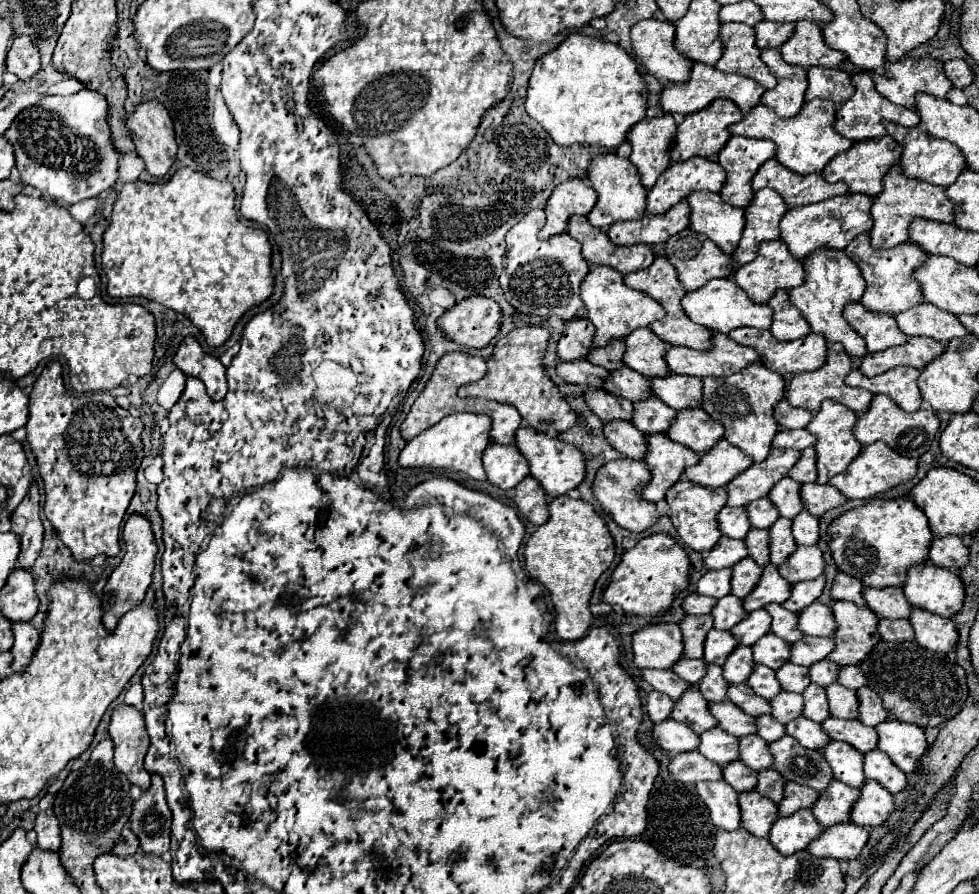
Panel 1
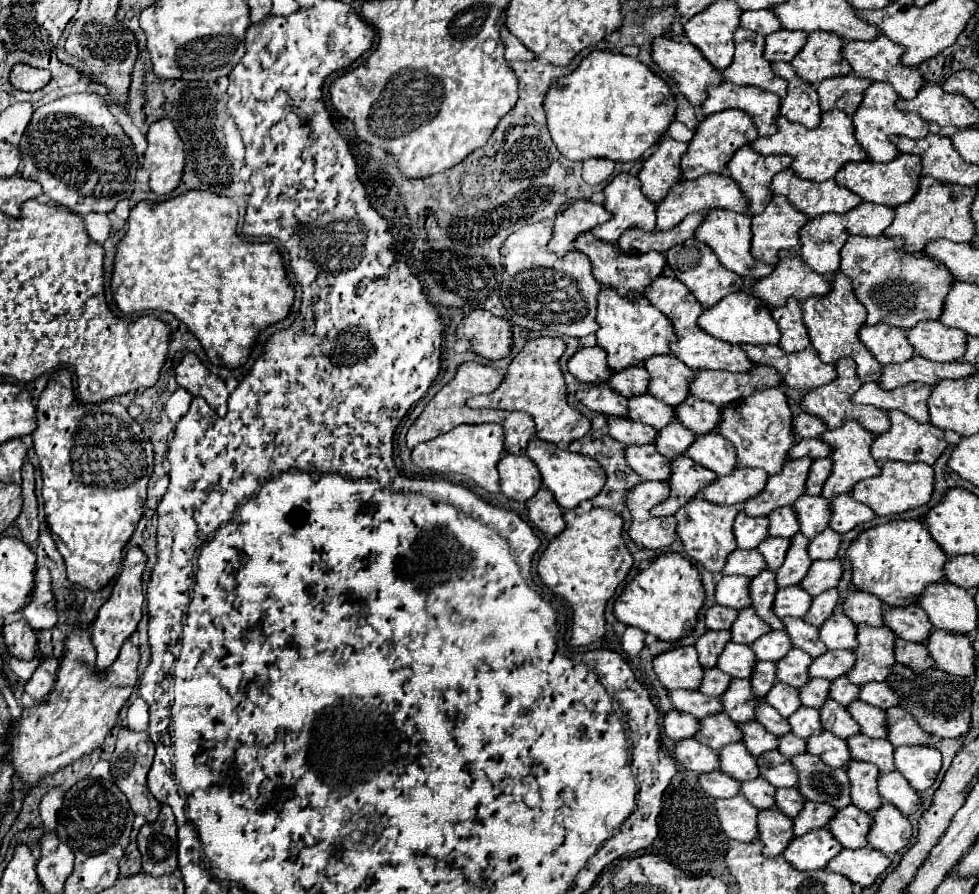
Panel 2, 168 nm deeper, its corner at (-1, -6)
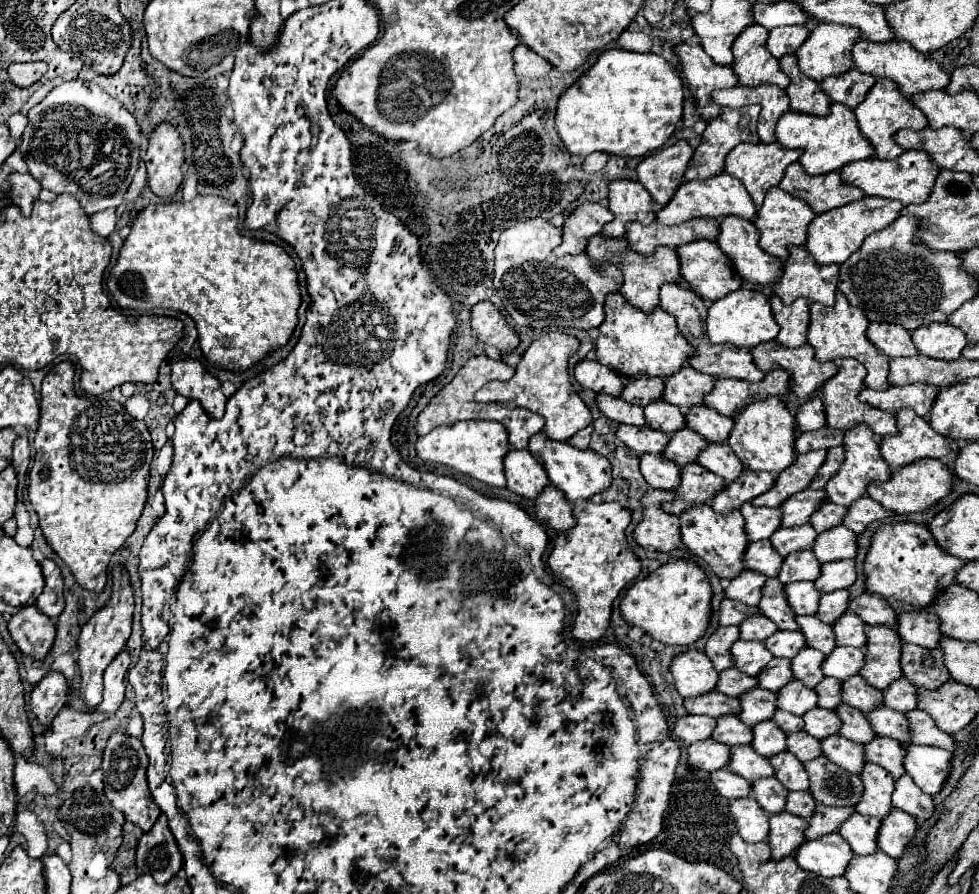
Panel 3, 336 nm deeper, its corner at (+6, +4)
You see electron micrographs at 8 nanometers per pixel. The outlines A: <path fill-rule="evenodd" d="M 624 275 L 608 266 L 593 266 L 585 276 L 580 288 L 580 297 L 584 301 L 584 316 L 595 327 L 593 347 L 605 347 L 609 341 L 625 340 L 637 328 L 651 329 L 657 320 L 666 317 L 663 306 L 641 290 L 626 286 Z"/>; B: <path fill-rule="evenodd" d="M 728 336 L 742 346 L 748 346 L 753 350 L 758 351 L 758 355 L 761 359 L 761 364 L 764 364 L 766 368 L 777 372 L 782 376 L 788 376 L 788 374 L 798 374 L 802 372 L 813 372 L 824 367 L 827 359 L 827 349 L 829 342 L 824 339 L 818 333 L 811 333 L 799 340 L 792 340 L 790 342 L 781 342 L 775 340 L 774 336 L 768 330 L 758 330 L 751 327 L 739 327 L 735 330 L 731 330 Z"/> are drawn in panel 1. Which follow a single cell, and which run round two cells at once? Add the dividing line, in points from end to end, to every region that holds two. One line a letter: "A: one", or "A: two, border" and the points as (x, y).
A: one
B: one

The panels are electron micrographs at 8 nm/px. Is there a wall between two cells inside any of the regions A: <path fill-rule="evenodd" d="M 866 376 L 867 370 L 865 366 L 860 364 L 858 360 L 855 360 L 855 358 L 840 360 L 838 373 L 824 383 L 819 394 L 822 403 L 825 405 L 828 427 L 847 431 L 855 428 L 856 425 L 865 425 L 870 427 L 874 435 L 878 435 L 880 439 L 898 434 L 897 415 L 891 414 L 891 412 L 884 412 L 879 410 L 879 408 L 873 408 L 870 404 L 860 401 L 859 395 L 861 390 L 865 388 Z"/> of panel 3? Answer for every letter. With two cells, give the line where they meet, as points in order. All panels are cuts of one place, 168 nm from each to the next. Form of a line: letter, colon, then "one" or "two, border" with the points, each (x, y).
A: one

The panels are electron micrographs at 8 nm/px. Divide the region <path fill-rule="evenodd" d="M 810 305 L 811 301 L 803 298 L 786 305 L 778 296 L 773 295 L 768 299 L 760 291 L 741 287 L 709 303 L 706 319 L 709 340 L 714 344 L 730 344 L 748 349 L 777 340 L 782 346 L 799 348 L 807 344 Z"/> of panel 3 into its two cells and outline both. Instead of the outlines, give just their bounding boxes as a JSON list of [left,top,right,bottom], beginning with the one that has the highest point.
[[706,287,780,349],[769,295,811,348]]

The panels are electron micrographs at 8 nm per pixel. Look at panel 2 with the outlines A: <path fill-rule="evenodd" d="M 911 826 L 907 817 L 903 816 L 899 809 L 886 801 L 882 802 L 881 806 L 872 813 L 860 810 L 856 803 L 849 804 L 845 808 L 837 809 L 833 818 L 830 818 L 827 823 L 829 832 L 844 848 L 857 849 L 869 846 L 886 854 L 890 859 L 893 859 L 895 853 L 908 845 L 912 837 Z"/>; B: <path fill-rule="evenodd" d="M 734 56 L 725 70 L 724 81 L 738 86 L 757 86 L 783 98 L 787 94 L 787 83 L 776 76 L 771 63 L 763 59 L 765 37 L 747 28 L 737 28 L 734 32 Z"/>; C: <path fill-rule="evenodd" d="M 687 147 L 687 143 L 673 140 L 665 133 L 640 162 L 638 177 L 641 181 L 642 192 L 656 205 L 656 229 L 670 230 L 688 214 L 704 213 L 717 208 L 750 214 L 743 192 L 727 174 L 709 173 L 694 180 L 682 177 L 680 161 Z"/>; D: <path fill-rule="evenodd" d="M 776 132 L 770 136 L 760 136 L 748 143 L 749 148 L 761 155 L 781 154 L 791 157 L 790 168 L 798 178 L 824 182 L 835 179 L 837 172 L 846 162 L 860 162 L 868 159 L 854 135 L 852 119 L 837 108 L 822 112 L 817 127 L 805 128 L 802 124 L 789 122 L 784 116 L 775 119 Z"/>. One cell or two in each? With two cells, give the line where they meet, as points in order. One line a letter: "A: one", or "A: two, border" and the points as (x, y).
A: two, border (870, 813), (869, 828), (865, 834), (865, 840), (868, 845)
B: one
C: two, border (681, 176), (668, 190), (656, 205)
D: one

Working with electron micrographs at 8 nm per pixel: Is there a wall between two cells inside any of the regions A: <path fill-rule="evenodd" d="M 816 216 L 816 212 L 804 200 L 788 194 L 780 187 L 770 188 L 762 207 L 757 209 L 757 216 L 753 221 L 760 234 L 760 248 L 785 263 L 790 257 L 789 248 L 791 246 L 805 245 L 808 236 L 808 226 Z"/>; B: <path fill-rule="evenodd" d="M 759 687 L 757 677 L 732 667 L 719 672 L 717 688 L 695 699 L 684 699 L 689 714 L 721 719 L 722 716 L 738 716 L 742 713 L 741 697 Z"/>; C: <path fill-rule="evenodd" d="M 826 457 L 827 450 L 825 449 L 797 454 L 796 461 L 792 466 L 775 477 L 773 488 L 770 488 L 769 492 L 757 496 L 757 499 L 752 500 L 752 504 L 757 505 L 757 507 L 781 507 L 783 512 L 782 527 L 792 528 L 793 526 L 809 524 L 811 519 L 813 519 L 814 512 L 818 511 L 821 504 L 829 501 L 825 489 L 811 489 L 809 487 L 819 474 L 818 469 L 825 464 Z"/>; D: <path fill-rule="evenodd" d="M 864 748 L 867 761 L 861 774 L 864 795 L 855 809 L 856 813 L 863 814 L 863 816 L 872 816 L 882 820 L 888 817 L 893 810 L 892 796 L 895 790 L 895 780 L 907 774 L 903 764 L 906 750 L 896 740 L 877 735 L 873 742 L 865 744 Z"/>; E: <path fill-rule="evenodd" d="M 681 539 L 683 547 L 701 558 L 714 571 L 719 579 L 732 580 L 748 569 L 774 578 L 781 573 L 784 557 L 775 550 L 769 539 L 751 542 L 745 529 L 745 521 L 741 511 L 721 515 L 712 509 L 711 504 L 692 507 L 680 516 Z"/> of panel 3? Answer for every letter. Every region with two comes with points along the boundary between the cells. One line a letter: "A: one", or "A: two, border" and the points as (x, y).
A: one
B: two, border (715, 690), (728, 695), (740, 699)
C: two, border (809, 487), (792, 495), (781, 507)
D: two, border (867, 763), (875, 763), (883, 767), (894, 780)
E: two, border (750, 541), (743, 555), (743, 562), (749, 568)

